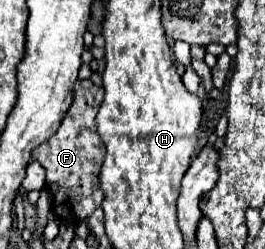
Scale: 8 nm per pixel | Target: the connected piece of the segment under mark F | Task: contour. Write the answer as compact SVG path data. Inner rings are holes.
M78 80L74 86L74 100L68 108L56 136L48 138L40 148L32 152L32 158L46 168L46 184L52 192L52 208L58 218L72 222L84 222L96 206L102 204L100 190L100 166L104 160L104 142L96 134L96 114L104 98L104 88L90 80Z

